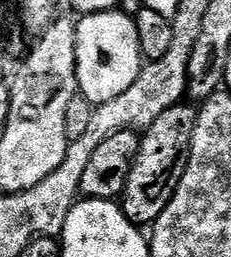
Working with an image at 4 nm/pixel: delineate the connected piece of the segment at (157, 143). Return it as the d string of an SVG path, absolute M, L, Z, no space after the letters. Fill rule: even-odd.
M189 102L177 103L172 109L164 109L156 121L147 127L138 144L138 155L132 165L132 173L128 173L126 188L120 196L122 212L135 225L153 225L164 213L168 201L176 193L180 185L180 177L184 177L184 169L188 165L192 133L196 129L198 112Z

